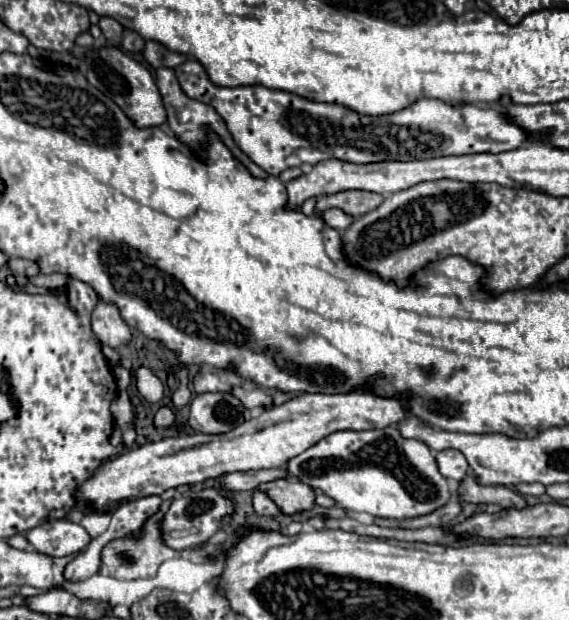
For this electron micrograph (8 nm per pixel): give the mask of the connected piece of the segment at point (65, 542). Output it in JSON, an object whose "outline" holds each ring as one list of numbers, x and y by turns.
{"outline":[[47,520,27,534,29,544,35,546,35,550,49,554,49,556,71,556,79,554,89,542,89,532,71,520]]}

